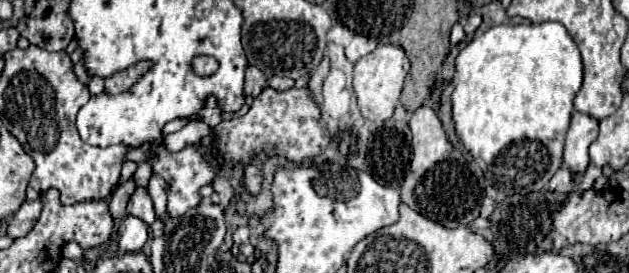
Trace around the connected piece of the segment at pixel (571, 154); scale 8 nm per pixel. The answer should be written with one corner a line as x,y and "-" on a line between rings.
573,111
571,127
567,131
565,141
565,165
571,171
583,173
587,169
589,165
587,149
597,139
597,133
599,133
599,121
595,117

